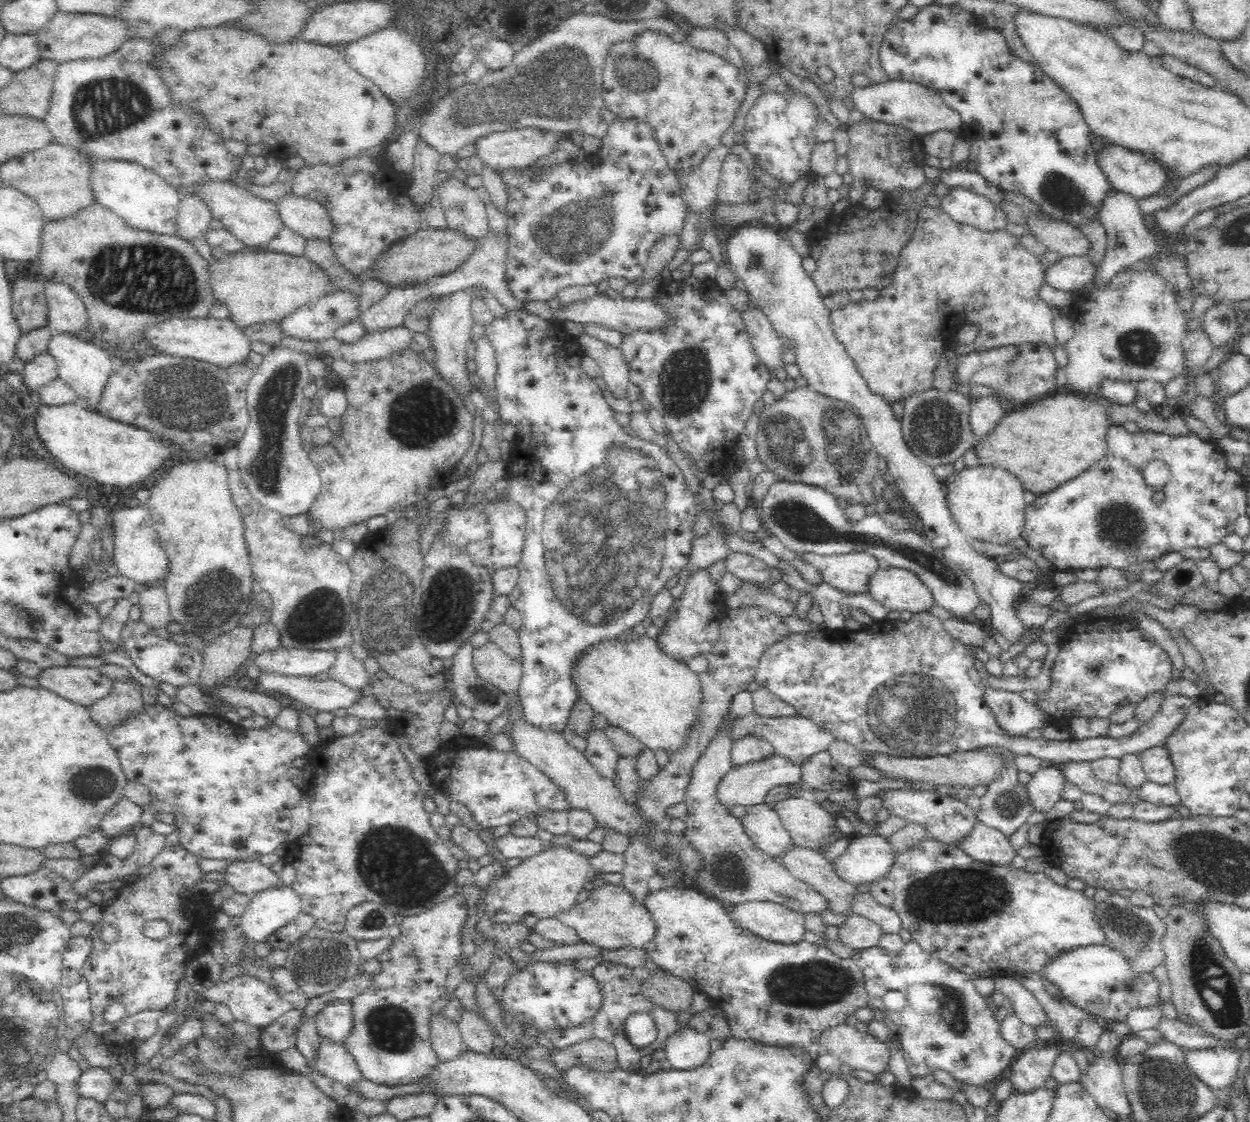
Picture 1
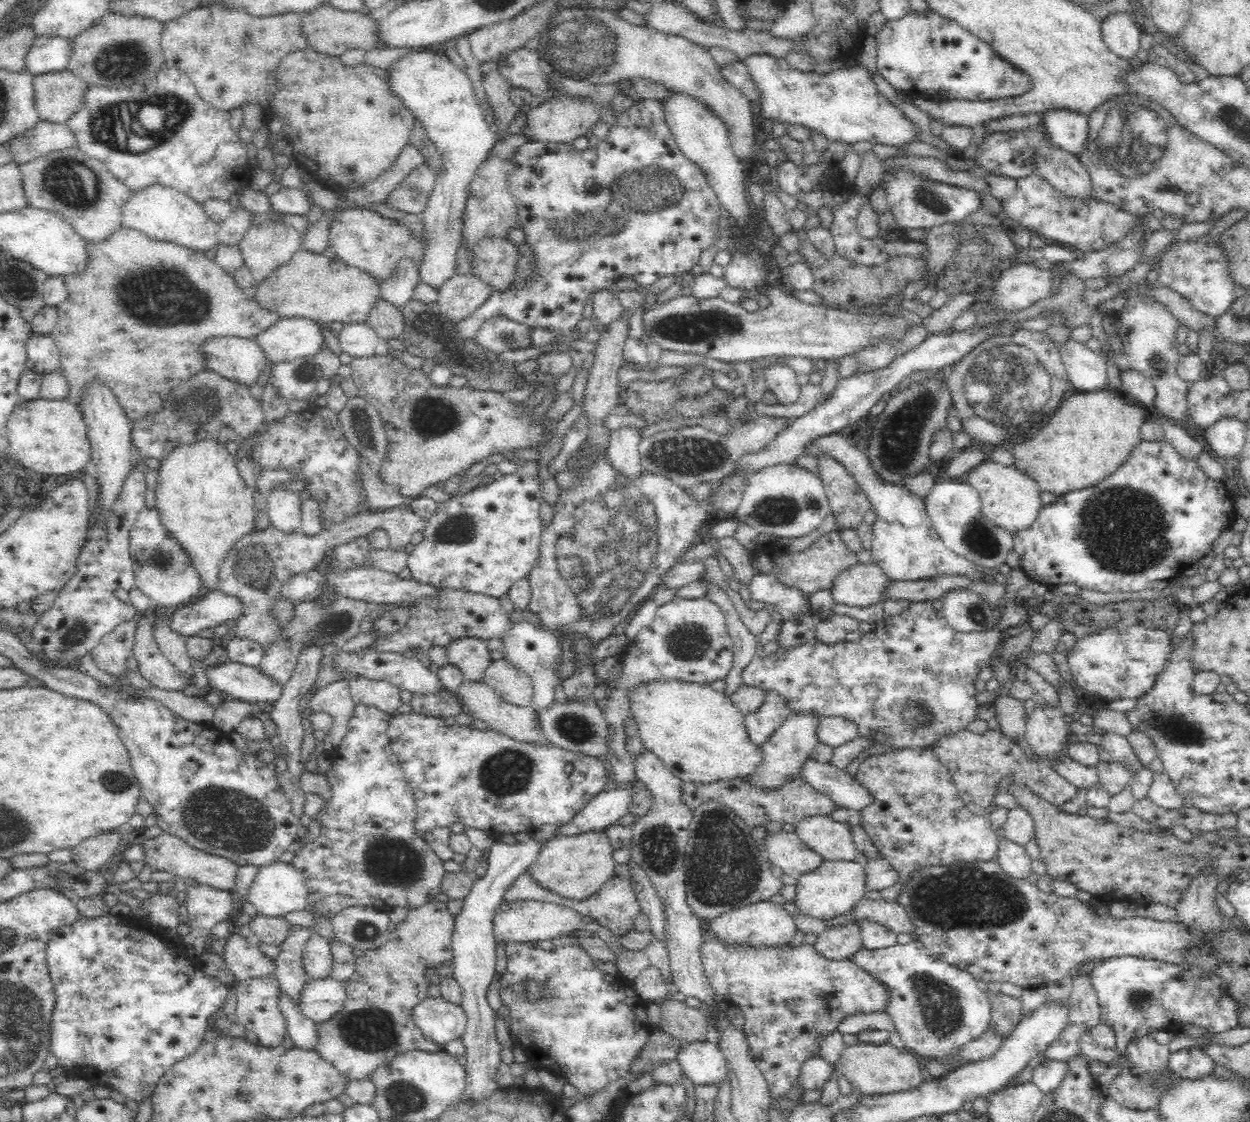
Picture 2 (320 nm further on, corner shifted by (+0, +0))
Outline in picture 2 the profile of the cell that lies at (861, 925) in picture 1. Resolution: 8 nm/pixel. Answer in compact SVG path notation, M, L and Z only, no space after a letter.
M844 922L824 930L818 936L815 948L830 960L852 959L862 948L861 922Z

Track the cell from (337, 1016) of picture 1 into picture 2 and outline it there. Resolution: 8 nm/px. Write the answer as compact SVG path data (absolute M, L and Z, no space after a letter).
M327 977L323 980L307 980L299 1005L302 1015L317 1023L326 1022L343 1010L347 993L344 982Z

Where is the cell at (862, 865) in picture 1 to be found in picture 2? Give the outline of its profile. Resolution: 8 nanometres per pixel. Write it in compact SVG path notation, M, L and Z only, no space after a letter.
M823 860L814 870L797 879L794 904L797 911L812 918L830 920L860 900L866 892L866 869L856 860Z

